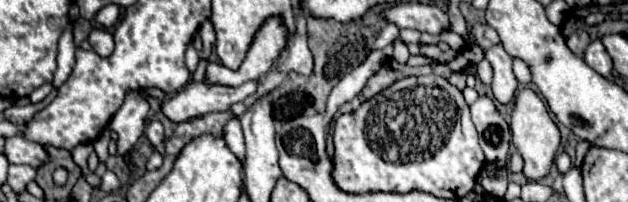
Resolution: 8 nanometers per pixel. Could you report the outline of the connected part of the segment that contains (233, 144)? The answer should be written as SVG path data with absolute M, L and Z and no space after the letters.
M233 117L227 121L227 125L223 127L225 133L225 141L231 147L231 151L235 151L235 155L239 155L239 159L243 161L245 155L245 143L243 143L243 131L241 131L241 123Z

